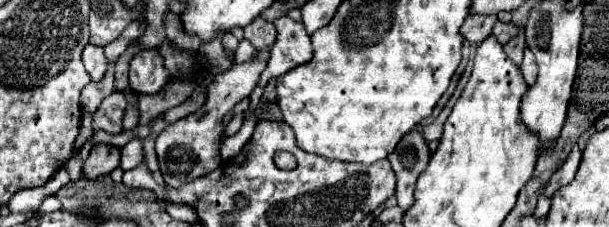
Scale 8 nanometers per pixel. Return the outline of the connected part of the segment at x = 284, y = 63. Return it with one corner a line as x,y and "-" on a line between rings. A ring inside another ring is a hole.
281,17
275,21
275,27
277,27
277,41
271,49
271,57
267,61
265,71
261,73
257,89
251,93
251,107
257,107
263,89
271,79
281,77
289,69
303,65
313,57
311,35
305,31
303,23
297,23
289,17

